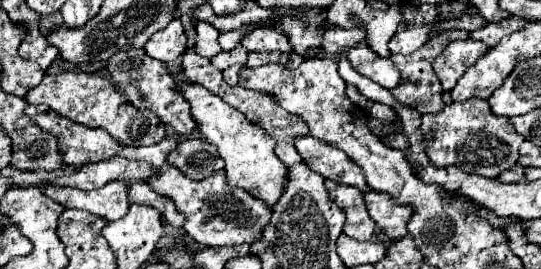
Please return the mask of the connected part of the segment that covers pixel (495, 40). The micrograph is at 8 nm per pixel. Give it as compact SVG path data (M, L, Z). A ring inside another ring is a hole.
M511 16L511 18L501 20L501 22L491 22L491 24L483 26L483 30L475 30L475 34L471 34L471 38L479 40L479 42L485 42L489 48L493 48L493 46L499 44L499 40L503 36L509 36L509 34L521 30L523 26L525 26L523 18Z

